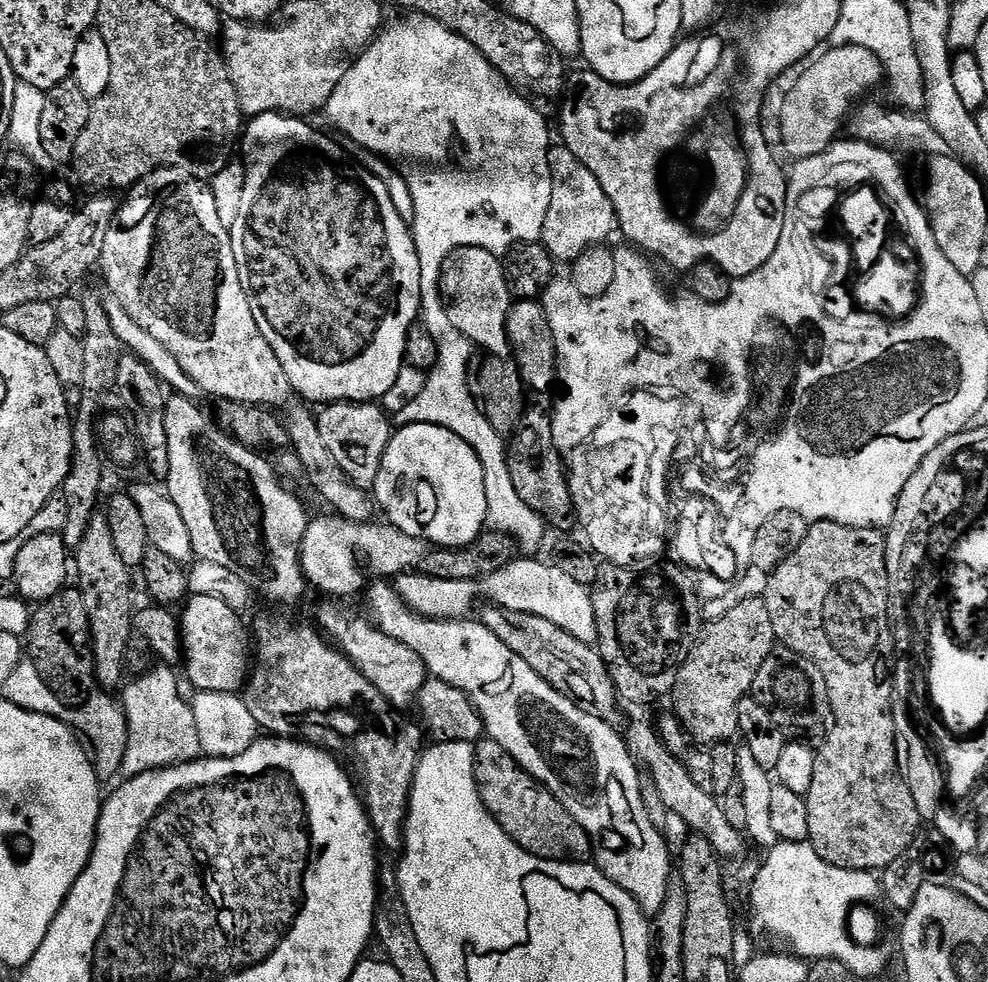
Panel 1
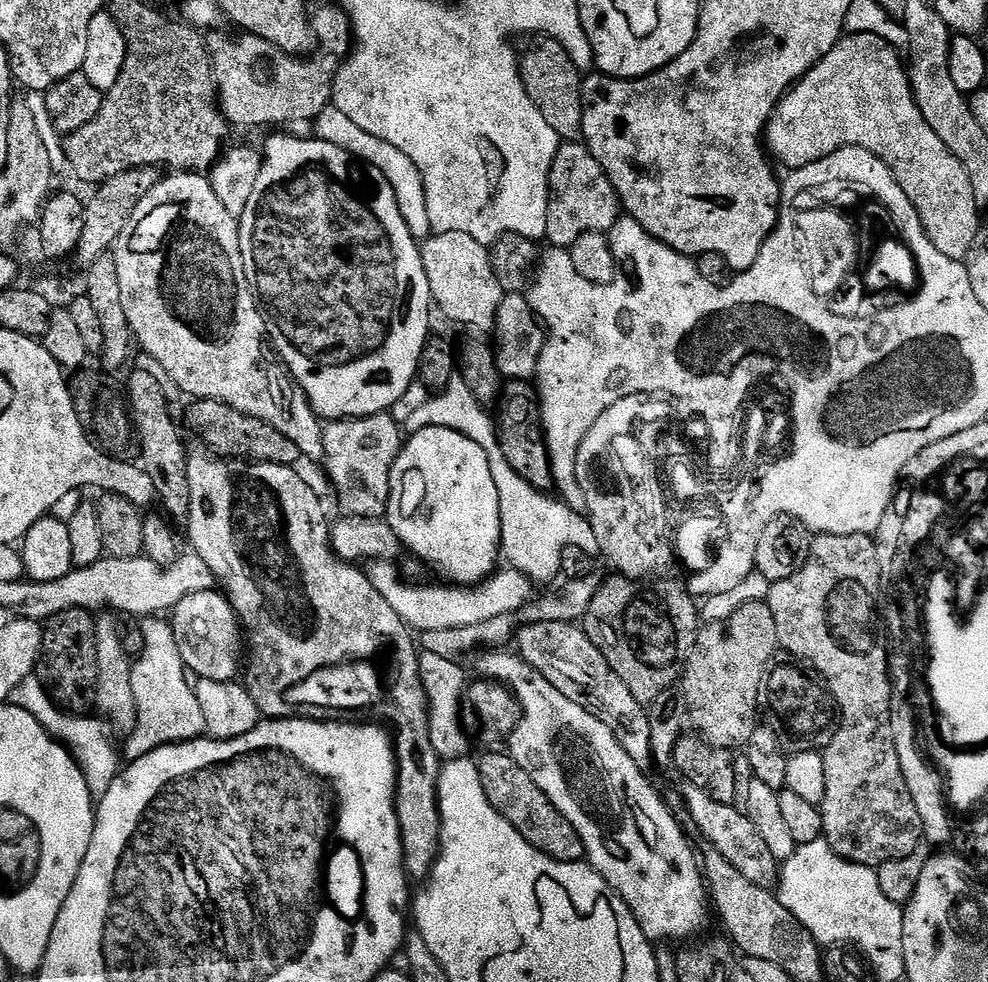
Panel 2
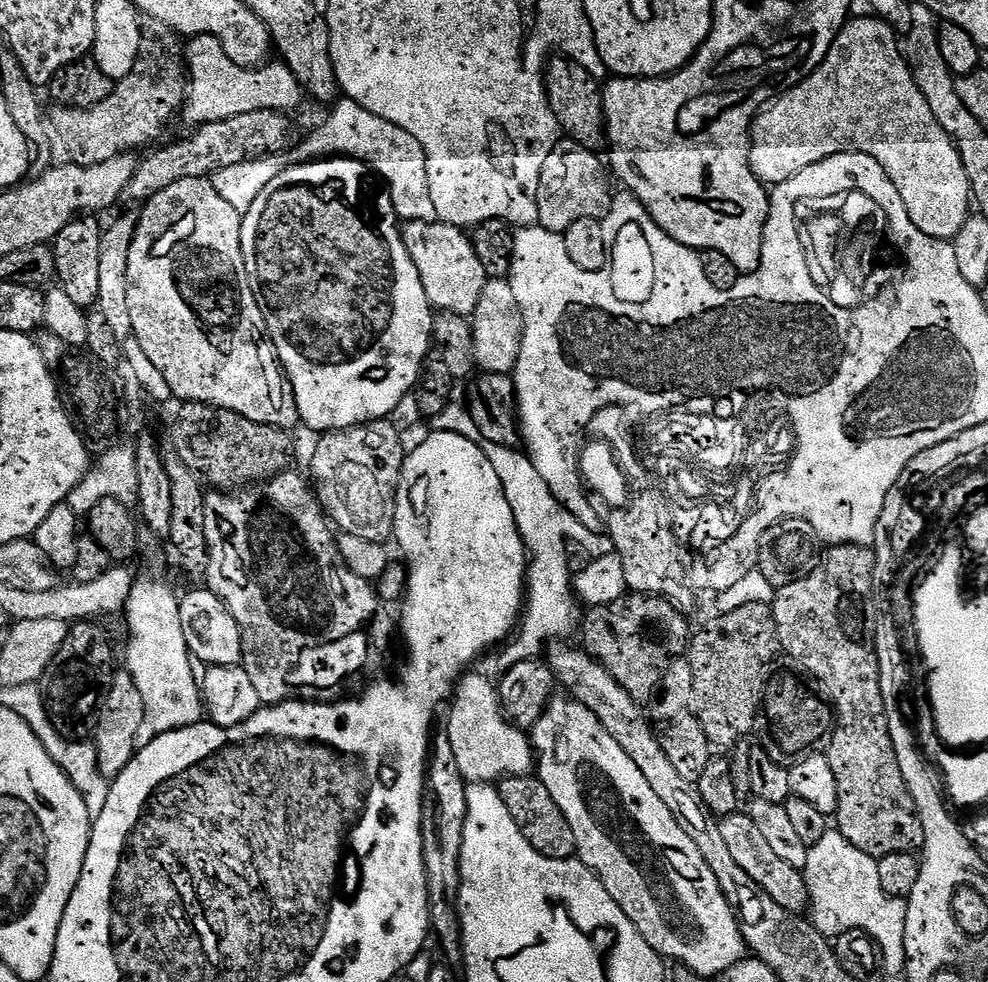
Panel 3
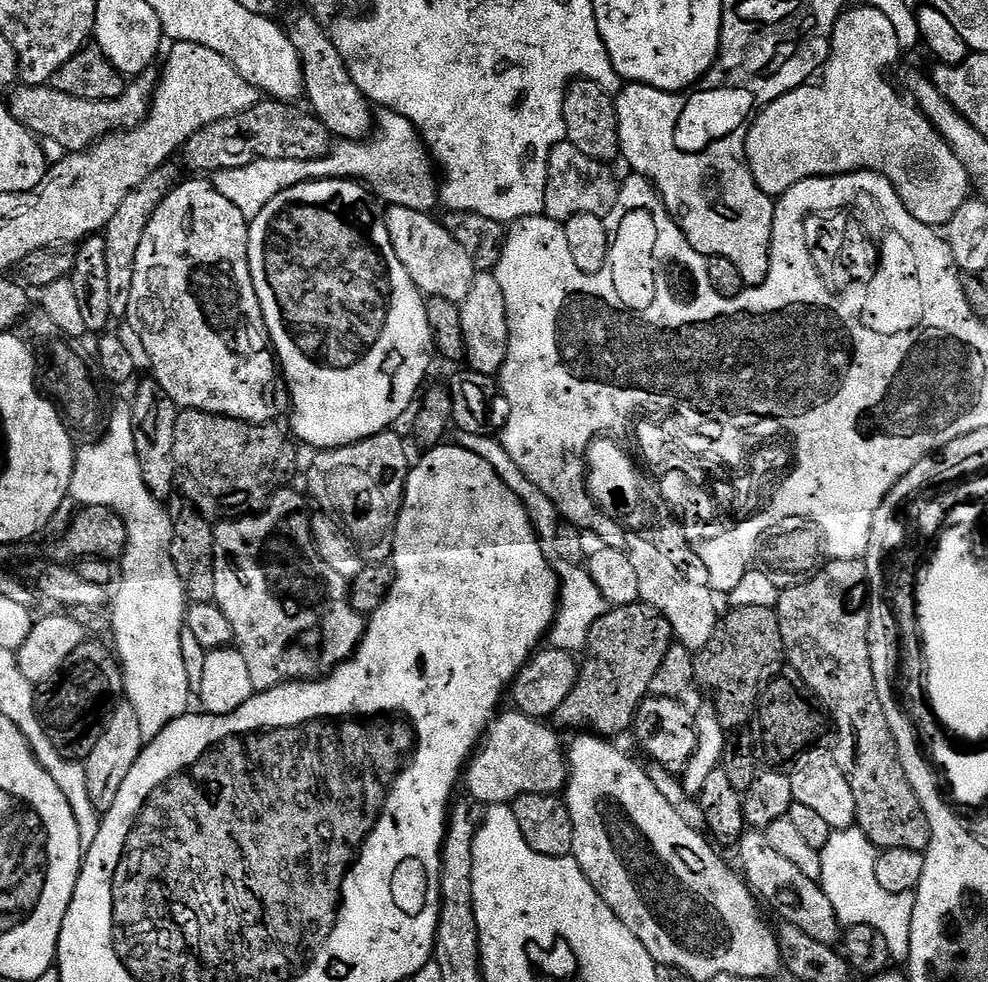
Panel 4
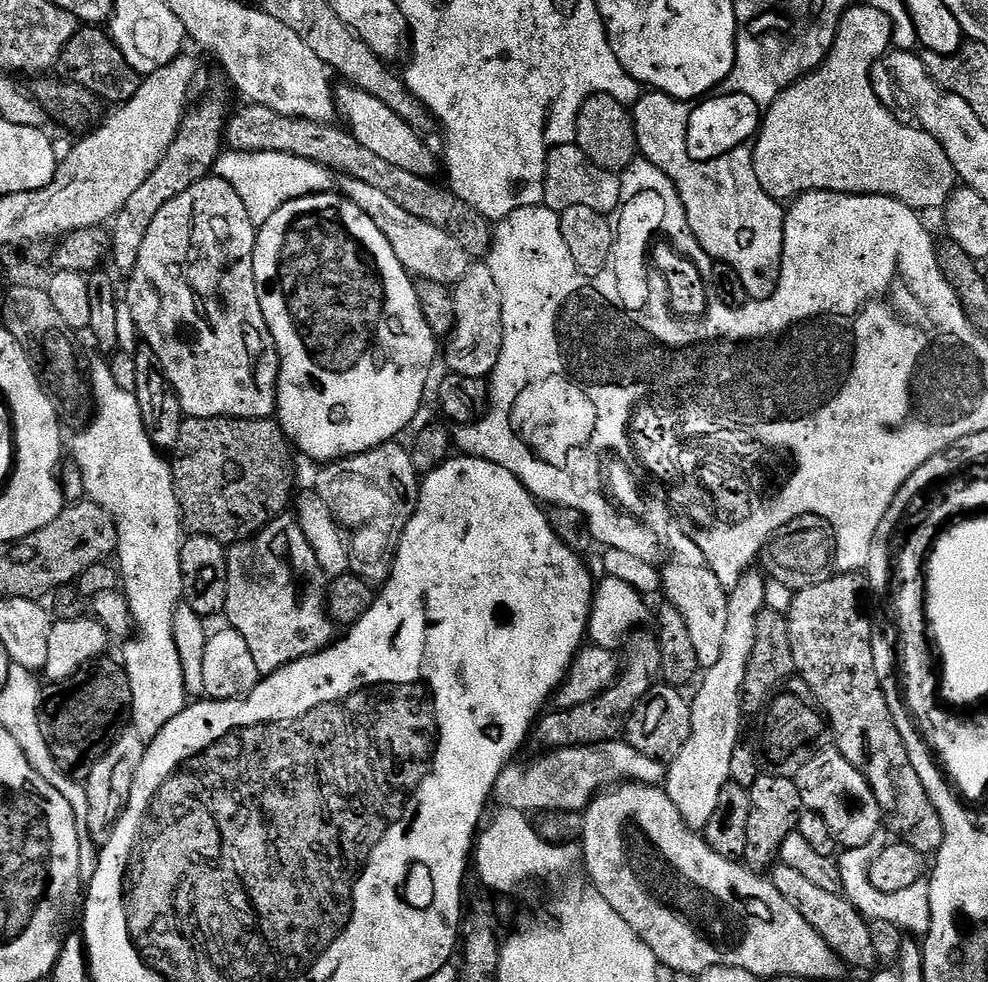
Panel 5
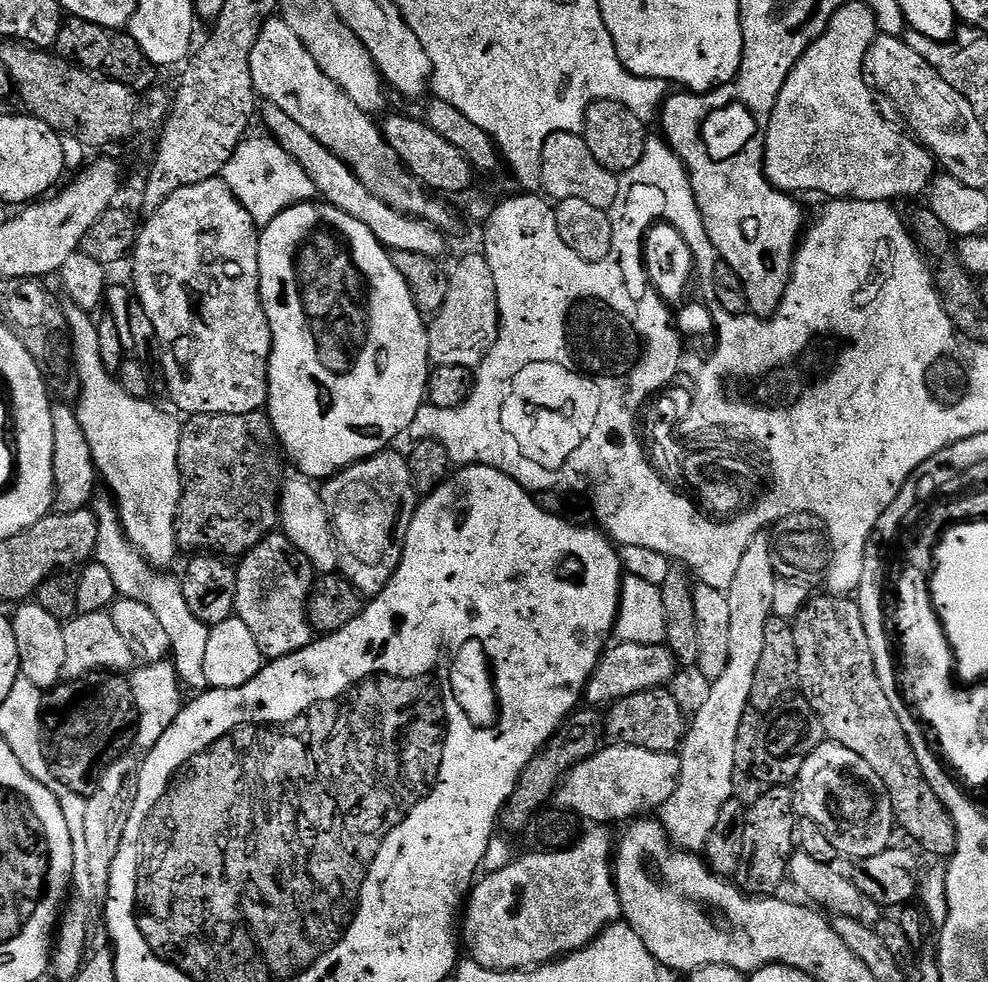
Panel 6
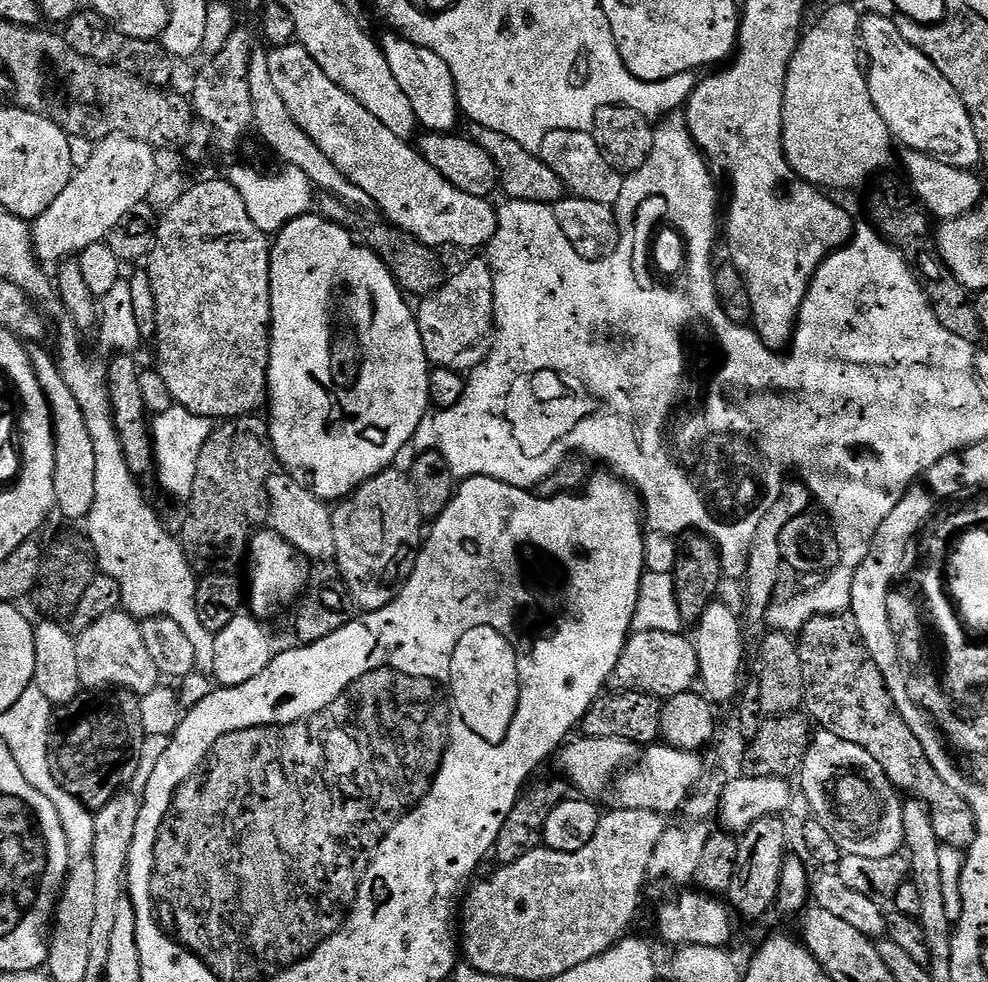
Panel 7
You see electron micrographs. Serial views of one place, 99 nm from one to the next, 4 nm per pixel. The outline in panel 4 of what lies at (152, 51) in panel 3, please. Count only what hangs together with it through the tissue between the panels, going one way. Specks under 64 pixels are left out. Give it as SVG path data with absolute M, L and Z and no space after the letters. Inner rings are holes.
M155 71L142 72L125 87L121 96L113 100L79 100L48 84L24 84L9 95L12 97L7 97L6 103L12 111L12 117L37 137L61 144L65 148L63 151L68 154L87 152L105 136L138 127L152 108L152 96L157 83Z

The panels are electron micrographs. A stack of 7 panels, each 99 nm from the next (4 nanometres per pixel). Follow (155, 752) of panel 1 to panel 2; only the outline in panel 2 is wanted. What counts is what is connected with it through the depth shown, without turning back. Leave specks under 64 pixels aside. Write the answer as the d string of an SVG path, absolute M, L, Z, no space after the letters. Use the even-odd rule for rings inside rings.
M148 618L143 621L140 632L144 635L144 649L132 666L132 681L134 682L134 694L136 695L136 709L138 710L138 722L131 736L127 737L122 748L122 756L125 761L131 762L158 750L167 744L181 744L187 740L199 740L205 735L204 719L202 718L202 706L198 706L196 689L190 683L190 672L185 667L182 654L179 653L178 642L173 632L172 625L164 618Z

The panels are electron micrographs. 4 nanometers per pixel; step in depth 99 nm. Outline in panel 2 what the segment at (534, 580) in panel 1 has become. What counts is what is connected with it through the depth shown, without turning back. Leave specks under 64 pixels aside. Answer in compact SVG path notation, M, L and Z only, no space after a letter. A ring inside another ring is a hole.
M374 560L367 565L370 586L394 606L394 614L402 618L413 633L419 634L428 630L454 630L455 627L475 626L497 618L500 614L518 611L534 596L533 581L508 566L497 571L487 582L479 586L444 586L448 588L432 588L419 584L407 584L400 576L399 567L390 560Z

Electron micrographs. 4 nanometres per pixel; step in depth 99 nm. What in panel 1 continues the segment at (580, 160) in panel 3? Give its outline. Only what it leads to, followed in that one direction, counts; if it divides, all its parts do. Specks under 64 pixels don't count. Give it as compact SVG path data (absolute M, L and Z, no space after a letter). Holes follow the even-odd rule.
M552 146L548 149L548 165L552 175L552 197L550 210L546 214L546 226L542 226L540 240L544 249L557 262L577 260L588 248L594 248L605 243L604 240L618 228L616 211L606 198L606 190L602 190L598 178L570 154L563 146Z

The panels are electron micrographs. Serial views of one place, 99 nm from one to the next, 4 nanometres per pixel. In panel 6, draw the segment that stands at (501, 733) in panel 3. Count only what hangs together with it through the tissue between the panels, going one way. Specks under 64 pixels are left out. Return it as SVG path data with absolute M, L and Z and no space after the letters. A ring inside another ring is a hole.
M612 744L601 747L600 751L580 764L575 764L567 772L560 781L560 787L556 789L554 804L557 809L567 810L581 821L592 820L588 822L596 826L612 826L615 820L628 822L641 814L655 813L668 801L670 794L674 794L679 773L680 758L676 752L655 752L642 750L638 746Z

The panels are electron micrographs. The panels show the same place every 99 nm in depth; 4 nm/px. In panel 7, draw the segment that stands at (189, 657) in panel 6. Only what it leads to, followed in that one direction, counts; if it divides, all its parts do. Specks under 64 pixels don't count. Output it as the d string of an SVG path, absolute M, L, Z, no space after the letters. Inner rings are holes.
M76 336L61 338L58 363L62 378L70 386L94 442L94 504L86 525L99 571L118 582L122 590L120 602L123 611L137 618L165 616L170 618L170 622L178 622L178 626L182 626L182 634L186 634L186 638L190 638L190 646L194 646L197 669L201 673L211 674L214 670L216 637L202 626L202 622L198 622L197 577L188 565L183 544L173 533L171 536L164 529L159 514L148 505L140 489L141 481L133 476L126 462L122 442L112 421L105 365L80 352L80 340Z

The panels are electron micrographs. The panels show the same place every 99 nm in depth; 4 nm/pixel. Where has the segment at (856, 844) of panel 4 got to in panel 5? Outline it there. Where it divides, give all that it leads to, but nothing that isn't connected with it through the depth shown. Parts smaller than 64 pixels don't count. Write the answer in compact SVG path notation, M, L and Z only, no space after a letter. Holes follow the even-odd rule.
M885 831L876 832L870 842L860 847L845 849L837 859L837 868L840 874L841 891L861 916L869 921L884 921L898 926L900 930L912 936L925 936L930 928L930 886L927 877L920 877L911 886L903 890L880 891L870 882L869 866L888 843Z

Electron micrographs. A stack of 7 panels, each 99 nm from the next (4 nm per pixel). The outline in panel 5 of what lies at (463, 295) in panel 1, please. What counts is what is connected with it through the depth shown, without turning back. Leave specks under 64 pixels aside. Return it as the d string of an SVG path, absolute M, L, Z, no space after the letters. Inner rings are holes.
M344 178L339 181L338 188L344 197L354 202L354 206L366 210L366 214L374 218L374 226L378 226L378 230L386 234L394 254L398 254L398 262L402 262L402 266L413 277L455 286L462 274L466 274L470 263L469 254L457 240L446 234L446 230L438 230L438 226L430 226L430 222L422 222L422 218L406 214L402 206L390 199L390 194L382 194L382 190L377 190L367 182Z

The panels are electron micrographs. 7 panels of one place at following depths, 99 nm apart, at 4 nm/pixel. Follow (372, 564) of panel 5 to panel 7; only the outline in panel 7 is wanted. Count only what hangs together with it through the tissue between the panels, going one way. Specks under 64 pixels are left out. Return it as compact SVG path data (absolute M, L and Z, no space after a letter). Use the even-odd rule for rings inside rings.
M396 471L379 472L332 508L334 565L352 603L364 614L382 610L400 595L400 588L414 570L426 532L411 479Z

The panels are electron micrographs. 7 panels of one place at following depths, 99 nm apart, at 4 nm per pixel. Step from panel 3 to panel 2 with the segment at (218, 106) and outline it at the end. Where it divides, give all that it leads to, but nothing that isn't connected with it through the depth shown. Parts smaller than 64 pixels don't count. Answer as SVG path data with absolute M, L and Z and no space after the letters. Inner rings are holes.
M333 6L333 8L324 8L320 12L320 17L315 17L314 20L314 36L318 41L318 48L320 44L320 53L317 54L313 60L304 60L308 58L293 58L288 53L283 52L278 46L274 46L270 42L266 42L262 38L257 36L245 35L244 40L240 40L235 44L228 36L223 36L220 30L212 30L207 33L206 43L208 46L208 52L212 56L212 68L216 71L216 91L218 93L218 99L220 102L220 111L228 119L229 125L235 126L236 124L240 128L264 128L267 124L300 124L303 120L308 122L315 121L316 117L322 114L322 110L326 110L332 104L332 85L336 82L336 75L340 72L340 67L344 65L345 60L348 59L353 47L354 37L352 34L352 23L348 15L344 13L344 9L339 6Z

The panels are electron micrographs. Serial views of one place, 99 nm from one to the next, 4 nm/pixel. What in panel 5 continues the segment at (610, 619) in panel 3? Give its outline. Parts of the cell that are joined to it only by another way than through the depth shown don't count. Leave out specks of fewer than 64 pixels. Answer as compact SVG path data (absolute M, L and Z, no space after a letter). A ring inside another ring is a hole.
M636 630L627 637L623 645L622 667L614 683L605 692L598 694L590 702L582 702L582 706L552 710L552 713L549 711L541 715L534 728L534 740L551 750L617 739L623 733L624 723L630 718L634 706L638 706L638 702L652 689L661 675L659 639L653 633L651 636L644 631L648 630Z

